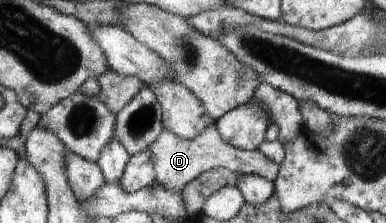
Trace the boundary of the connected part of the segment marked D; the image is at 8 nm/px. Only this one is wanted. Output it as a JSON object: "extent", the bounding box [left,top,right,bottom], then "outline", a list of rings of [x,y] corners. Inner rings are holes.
{"extent":[144,123,279,194],"outline":[[[215,123],[206,125],[192,140],[181,139],[162,128],[144,151],[149,154],[150,162],[153,162],[153,173],[156,175],[154,183],[165,191],[178,194],[190,181],[211,168],[223,168],[232,174],[253,174],[272,183],[279,169],[276,163],[267,159],[259,150],[237,149],[225,143],[220,138]]]}

